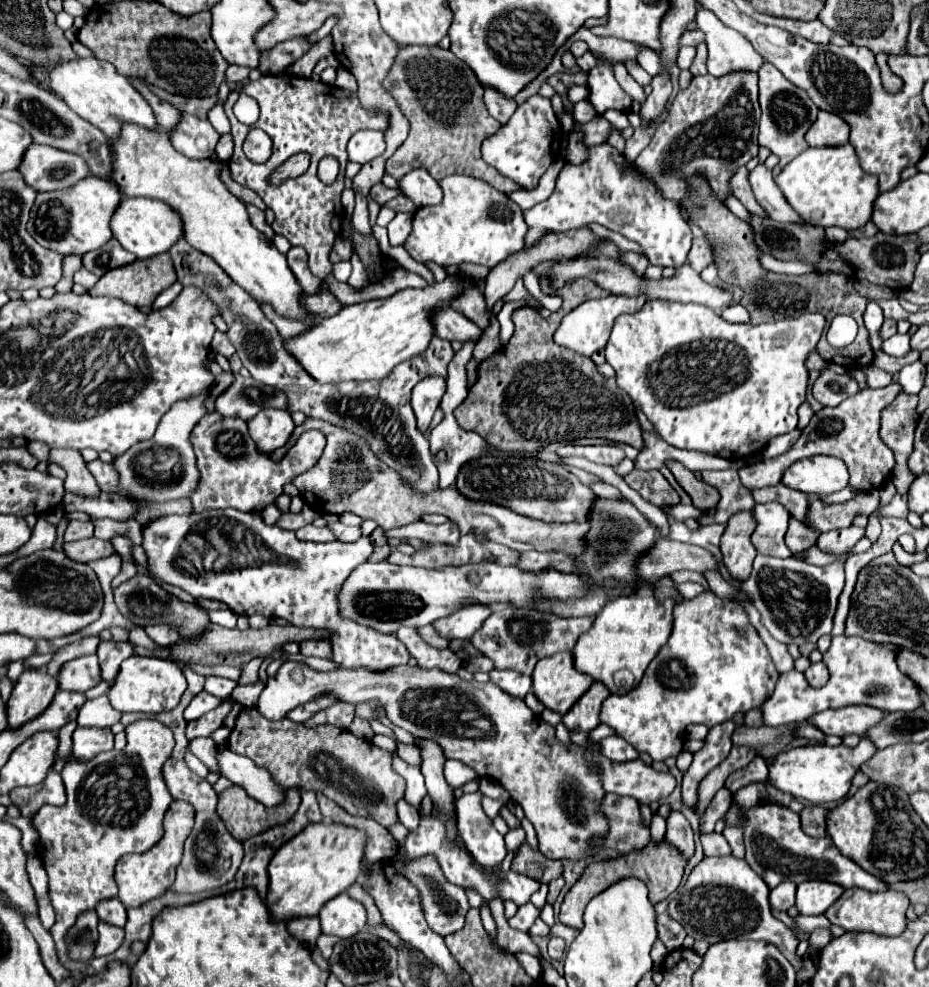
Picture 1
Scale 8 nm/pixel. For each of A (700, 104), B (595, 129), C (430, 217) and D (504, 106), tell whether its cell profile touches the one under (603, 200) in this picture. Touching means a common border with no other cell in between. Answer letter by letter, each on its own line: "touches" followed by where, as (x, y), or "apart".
A: touches (656, 183)
B: touches (597, 144)
C: touches (527, 226)
D: apart

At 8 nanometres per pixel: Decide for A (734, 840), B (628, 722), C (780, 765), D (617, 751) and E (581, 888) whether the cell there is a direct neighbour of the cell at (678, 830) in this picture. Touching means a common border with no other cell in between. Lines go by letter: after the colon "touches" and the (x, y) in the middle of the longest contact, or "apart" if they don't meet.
A: apart
B: apart
C: apart
D: apart
E: touches (676, 848)

